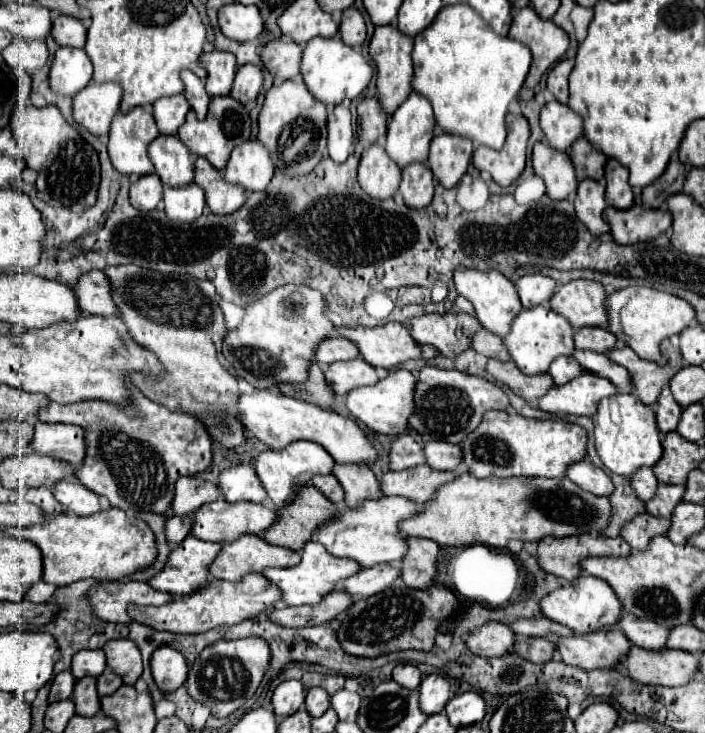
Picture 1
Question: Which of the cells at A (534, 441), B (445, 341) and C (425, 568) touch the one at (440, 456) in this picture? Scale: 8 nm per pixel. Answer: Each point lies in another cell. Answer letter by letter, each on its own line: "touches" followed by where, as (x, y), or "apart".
A: touches (461, 454)
B: apart
C: apart

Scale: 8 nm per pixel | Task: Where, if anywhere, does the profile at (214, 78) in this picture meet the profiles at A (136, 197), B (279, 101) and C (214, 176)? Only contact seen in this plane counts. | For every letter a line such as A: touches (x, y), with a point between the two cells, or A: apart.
A: apart
B: apart
C: apart

